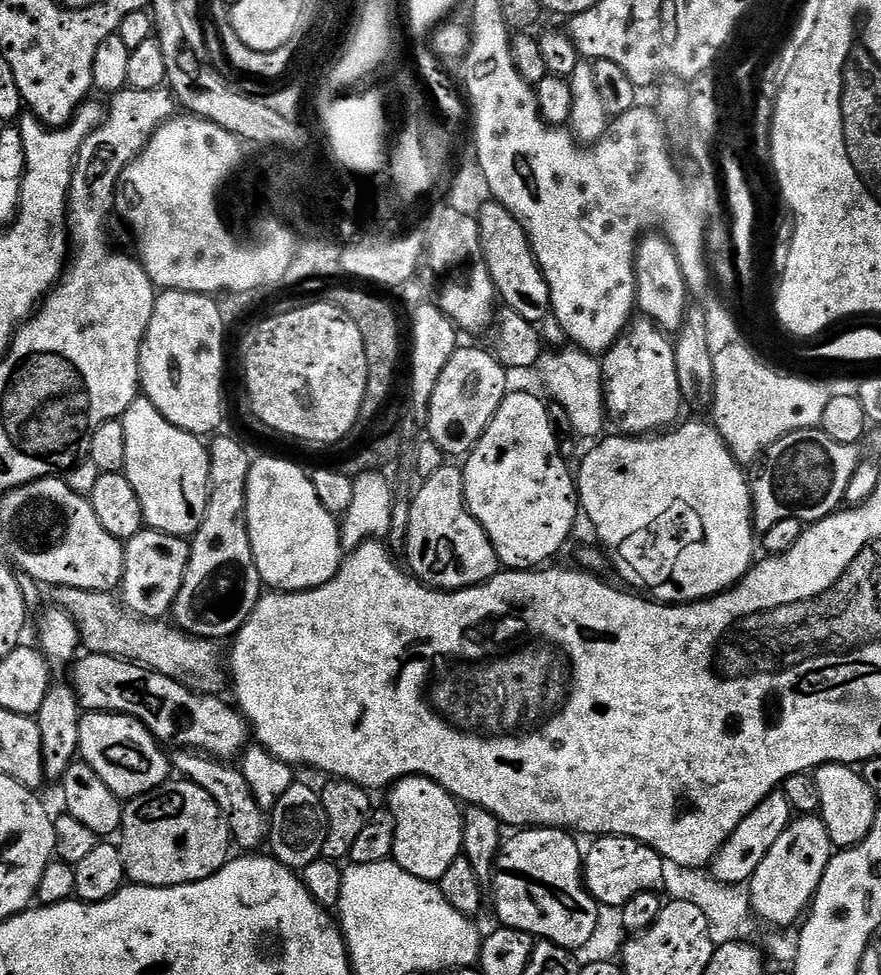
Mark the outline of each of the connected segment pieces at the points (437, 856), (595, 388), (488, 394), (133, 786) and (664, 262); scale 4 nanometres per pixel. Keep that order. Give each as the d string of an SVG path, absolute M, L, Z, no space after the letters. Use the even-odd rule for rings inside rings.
M403 776L391 785L388 794L386 808L392 813L396 831L391 859L418 878L440 881L450 862L462 855L464 813L461 805L438 782L425 776Z
M575 346L545 351L540 358L539 372L545 390L560 403L561 410L568 415L569 426L578 435L599 437L605 431L604 374L601 361L593 353L583 352Z
M457 347L450 362L446 362L446 370L442 370L442 378L438 378L438 386L434 386L426 421L427 439L433 440L445 457L467 457L472 447L480 441L486 426L510 391L507 375L509 373L504 365L491 351Z
M84 712L81 715L78 756L124 802L154 790L170 776L169 753L152 731L142 721L132 716L119 716L116 712Z
M659 234L645 235L636 245L636 308L639 315L652 321L661 332L675 334L684 325L688 299L690 293L670 242Z

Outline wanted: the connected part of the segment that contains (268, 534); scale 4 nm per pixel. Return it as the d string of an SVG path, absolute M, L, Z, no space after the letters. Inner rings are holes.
M256 456L246 482L246 518L260 583L277 592L305 592L322 586L340 569L341 525L318 502L311 475L292 460Z

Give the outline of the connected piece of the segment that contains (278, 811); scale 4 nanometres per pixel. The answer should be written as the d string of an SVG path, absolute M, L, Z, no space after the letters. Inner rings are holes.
M294 782L270 810L270 819L266 824L266 844L272 847L271 855L278 863L293 870L303 870L310 866L310 862L323 857L327 833L328 819L320 792L308 784Z

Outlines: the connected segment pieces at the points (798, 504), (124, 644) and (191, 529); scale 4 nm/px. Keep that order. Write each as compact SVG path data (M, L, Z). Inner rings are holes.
M819 427L788 433L768 448L759 461L756 477L751 477L752 522L757 533L794 518L801 522L815 522L831 516L844 504L850 478L862 459L855 444L834 442Z
M52 588L51 603L69 616L80 631L80 643L93 656L109 656L125 660L148 668L151 672L162 674L192 692L201 696L220 696L229 683L230 676L226 671L226 652L217 641L204 640L201 636L192 636L189 632L182 631L175 623L164 620L142 620L132 615L123 603L113 593L99 592L98 590L78 590L77 588Z
M137 398L123 414L126 430L124 476L142 502L144 523L151 531L171 536L195 536L208 505L210 458L205 441L174 426L146 398Z

